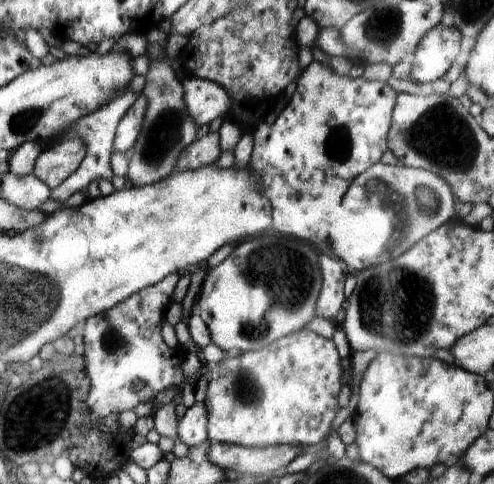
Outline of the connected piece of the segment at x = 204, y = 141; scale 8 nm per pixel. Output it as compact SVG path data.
M218 132L207 133L206 136L196 139L178 158L178 166L174 173L187 170L196 170L216 164L221 154Z

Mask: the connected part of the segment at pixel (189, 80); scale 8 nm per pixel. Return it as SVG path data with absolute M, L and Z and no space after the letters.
M188 71L182 85L186 89L188 112L198 128L216 118L225 118L231 111L231 96L216 81L196 77Z

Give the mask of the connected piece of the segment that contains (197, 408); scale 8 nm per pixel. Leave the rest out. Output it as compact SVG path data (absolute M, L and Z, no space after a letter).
M203 402L194 403L179 419L178 438L189 447L197 447L207 440L208 415Z

